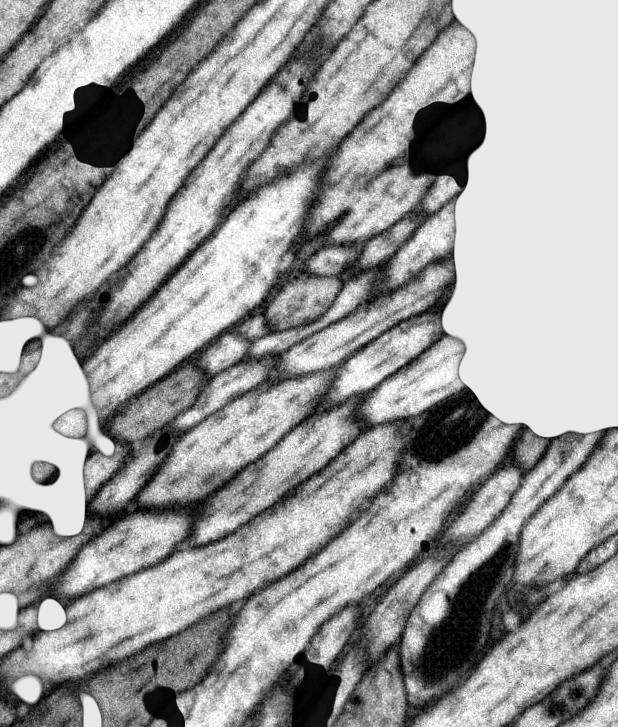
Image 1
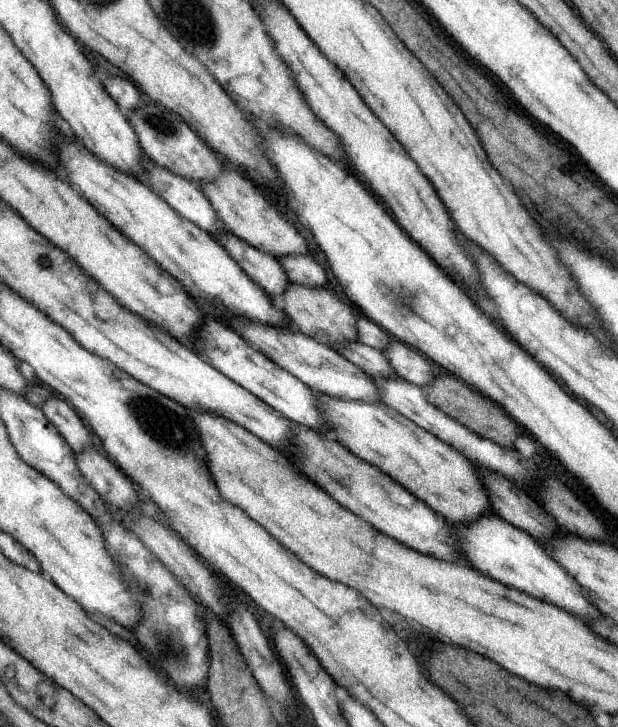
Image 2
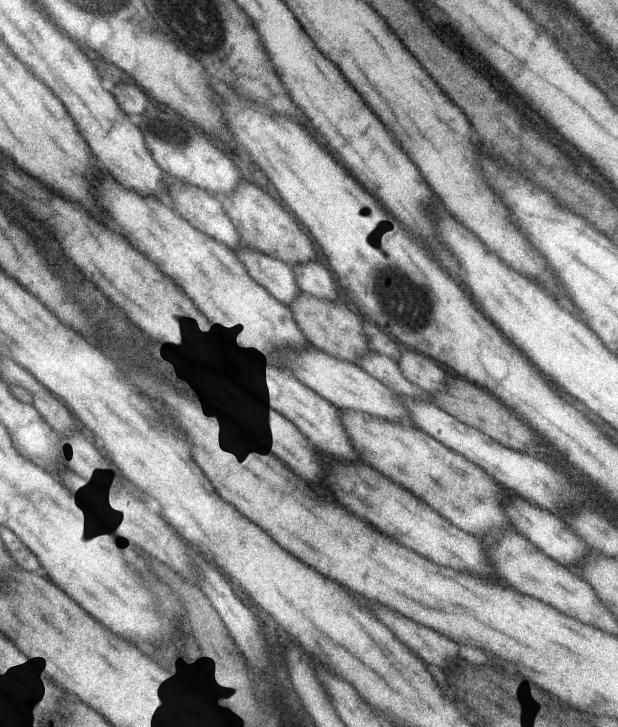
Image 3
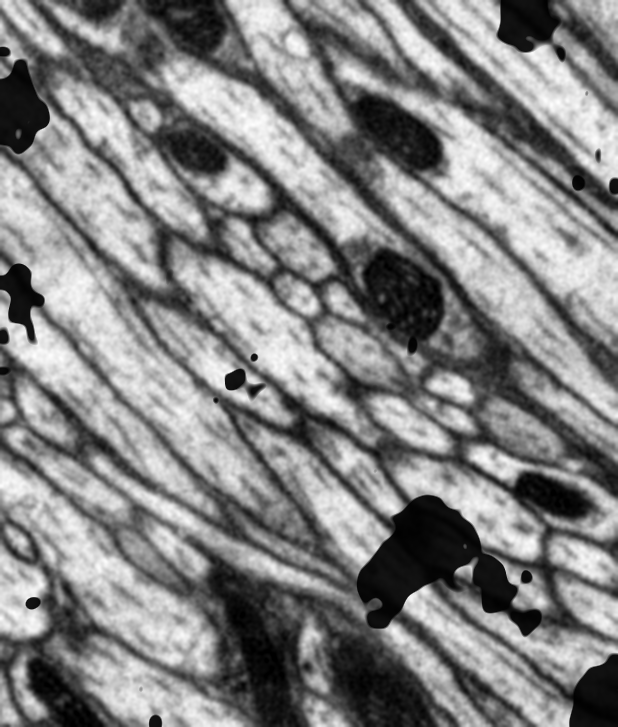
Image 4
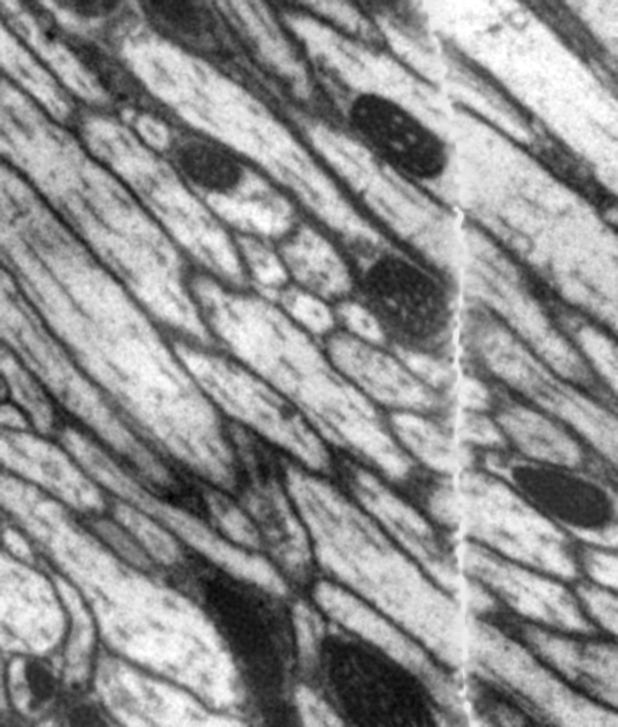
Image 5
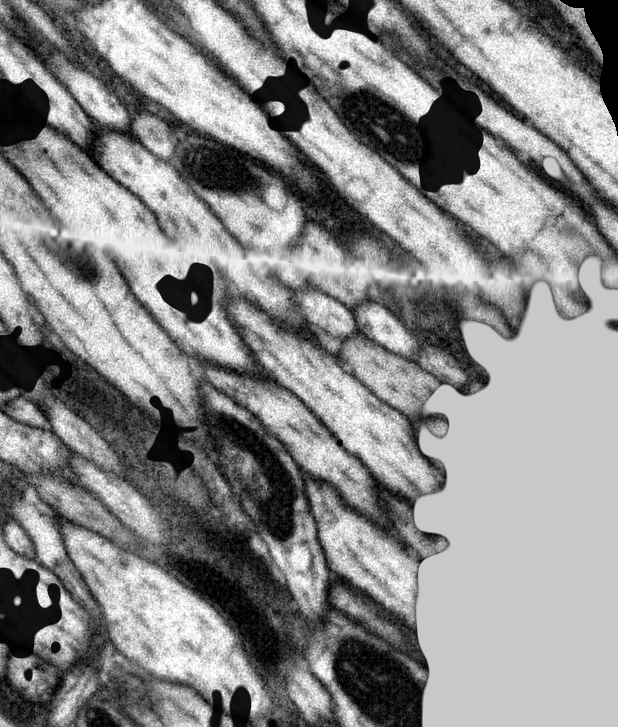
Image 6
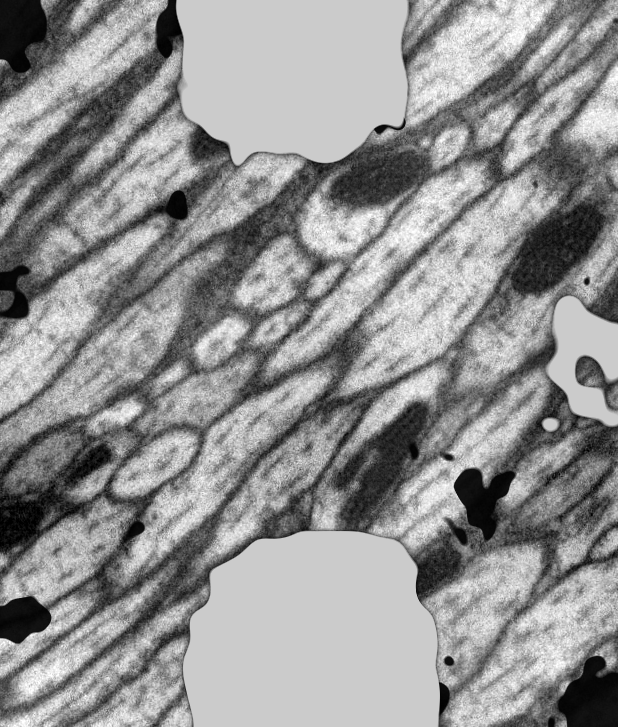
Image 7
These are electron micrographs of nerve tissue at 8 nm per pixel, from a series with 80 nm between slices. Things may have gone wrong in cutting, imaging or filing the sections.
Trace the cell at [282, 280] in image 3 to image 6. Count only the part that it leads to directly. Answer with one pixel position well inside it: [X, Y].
[319, 309]

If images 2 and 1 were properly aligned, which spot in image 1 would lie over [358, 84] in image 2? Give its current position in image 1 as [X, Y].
[259, 84]

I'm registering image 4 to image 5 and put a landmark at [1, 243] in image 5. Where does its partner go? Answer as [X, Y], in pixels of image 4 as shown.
[1, 237]

